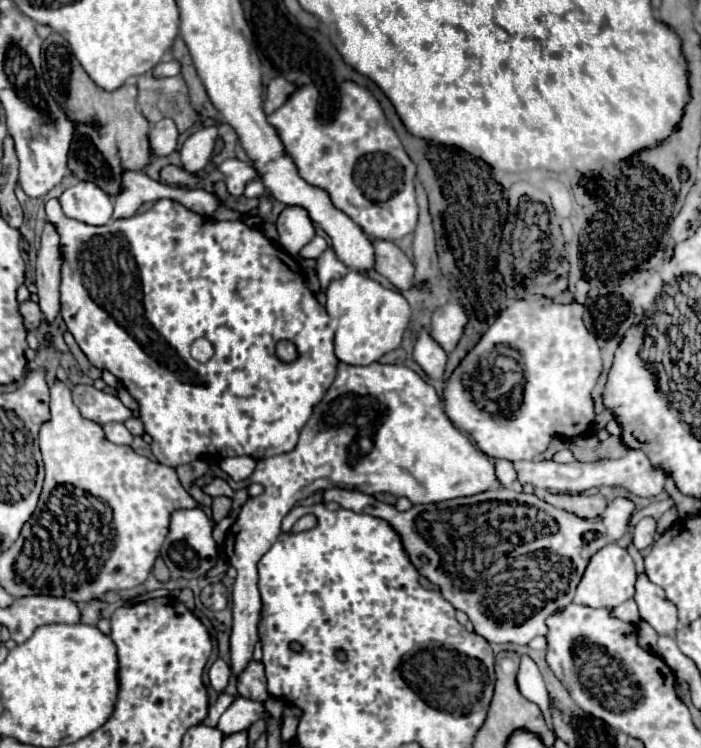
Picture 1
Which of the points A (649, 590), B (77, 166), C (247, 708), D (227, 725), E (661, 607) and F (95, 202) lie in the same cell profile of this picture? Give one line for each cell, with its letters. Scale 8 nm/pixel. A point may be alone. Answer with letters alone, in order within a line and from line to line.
A E
B
C D
F

